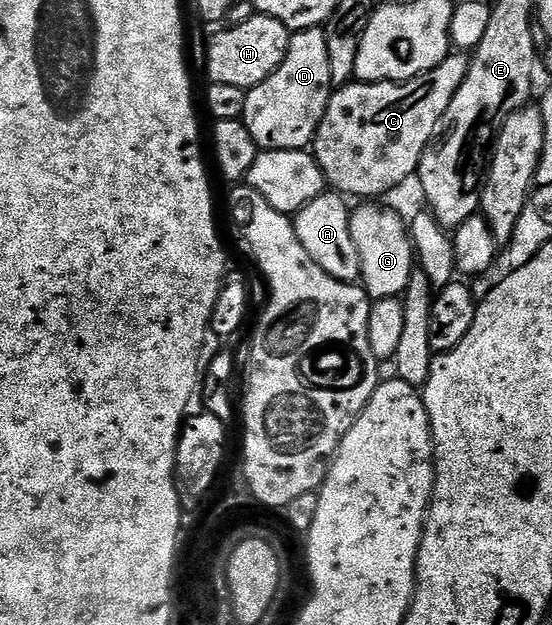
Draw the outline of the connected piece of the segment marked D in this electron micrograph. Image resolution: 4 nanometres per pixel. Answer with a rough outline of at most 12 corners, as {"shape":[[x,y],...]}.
{"shape":[[323,28],[246,92],[261,149],[307,150],[334,86]]}

